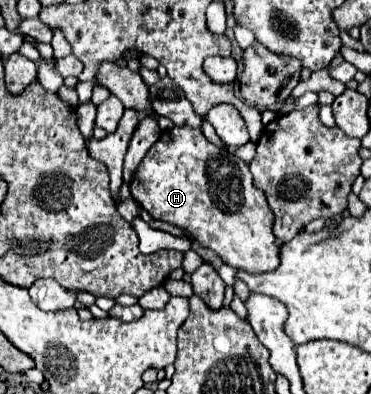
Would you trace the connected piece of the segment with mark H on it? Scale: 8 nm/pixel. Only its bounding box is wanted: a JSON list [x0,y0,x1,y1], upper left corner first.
[131,128,281,274]

